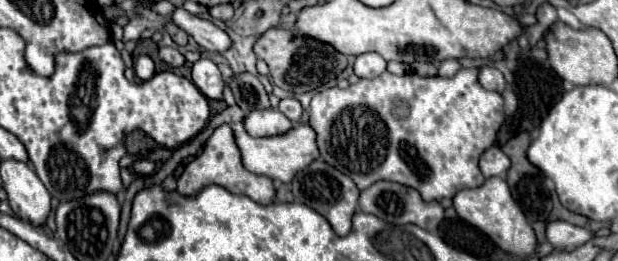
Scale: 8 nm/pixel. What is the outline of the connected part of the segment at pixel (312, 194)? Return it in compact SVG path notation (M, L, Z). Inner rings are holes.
M321 158L311 162L303 172L299 172L293 182L291 182L291 192L295 196L297 202L317 210L321 216L327 218L327 222L333 226L333 232L335 234L349 234L351 230L351 220L353 220L353 214L357 212L357 202L359 202L359 190L355 186L355 182L341 174L339 170L327 166Z

